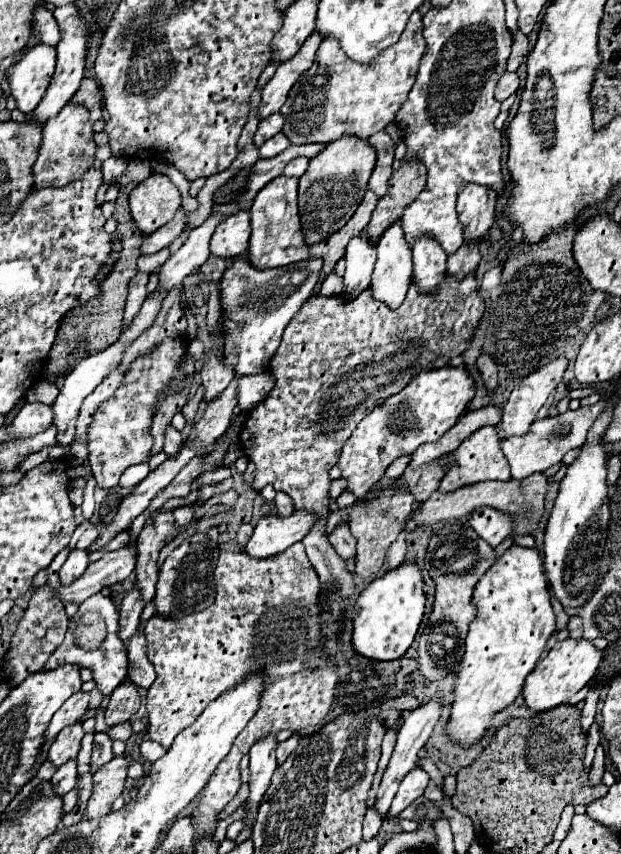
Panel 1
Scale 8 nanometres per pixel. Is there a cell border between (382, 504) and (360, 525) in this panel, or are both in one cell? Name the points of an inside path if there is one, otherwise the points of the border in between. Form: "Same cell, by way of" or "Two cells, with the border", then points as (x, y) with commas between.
Same cell, by way of (374, 518)

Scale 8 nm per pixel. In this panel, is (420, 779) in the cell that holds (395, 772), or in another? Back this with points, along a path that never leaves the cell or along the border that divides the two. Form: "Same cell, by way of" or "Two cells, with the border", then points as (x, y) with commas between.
Two cells, with the border (386, 818), (390, 809), (390, 802), (395, 797), (401, 781), (416, 765)

